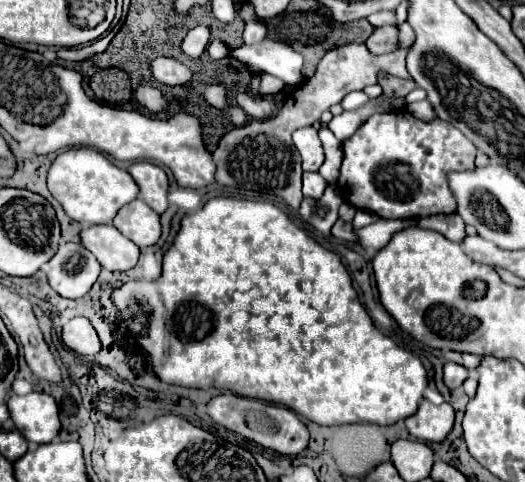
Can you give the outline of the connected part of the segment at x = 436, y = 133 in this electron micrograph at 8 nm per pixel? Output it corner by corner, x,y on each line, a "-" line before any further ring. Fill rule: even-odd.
405,110
373,114
343,142
343,164
337,188
345,202
355,208
371,210
381,218
453,214
455,198
451,196
445,174
473,168
475,154
475,144
441,118
423,122

